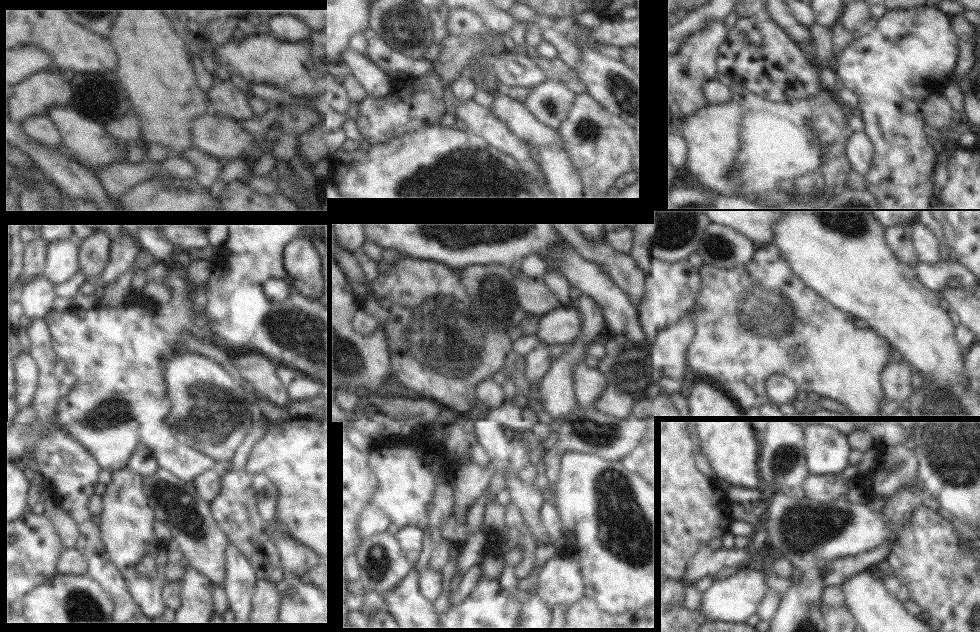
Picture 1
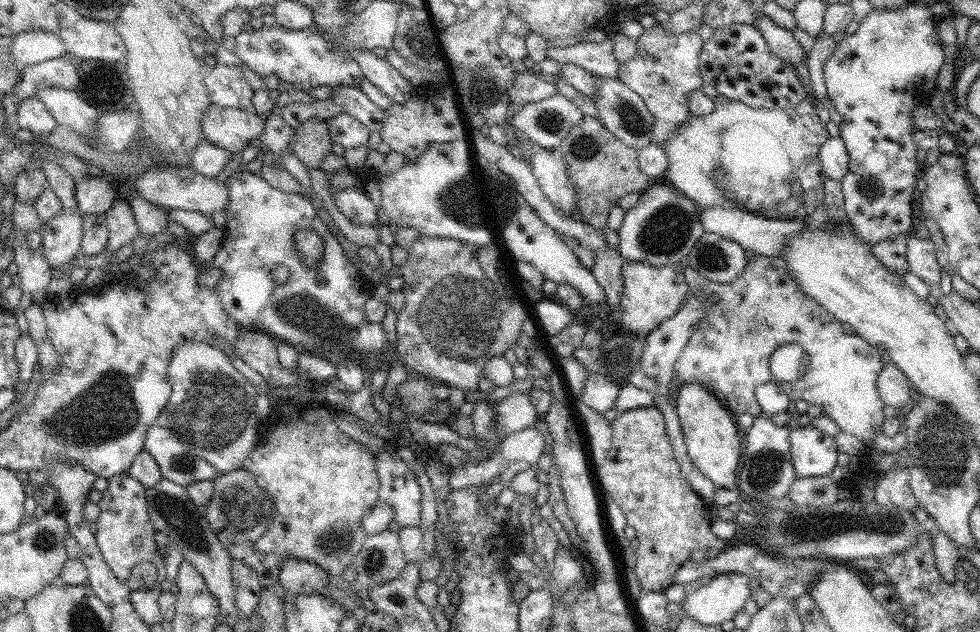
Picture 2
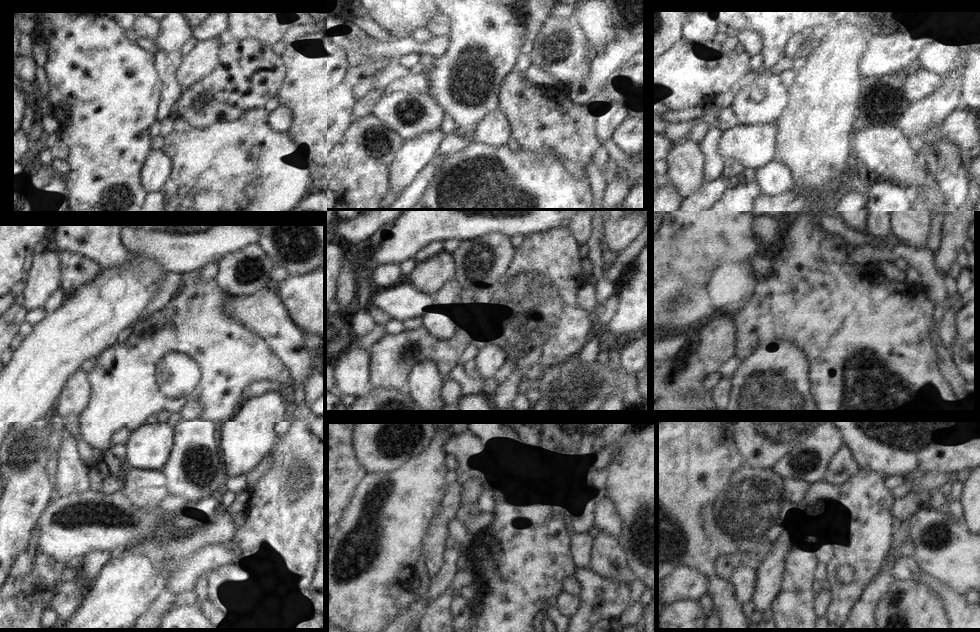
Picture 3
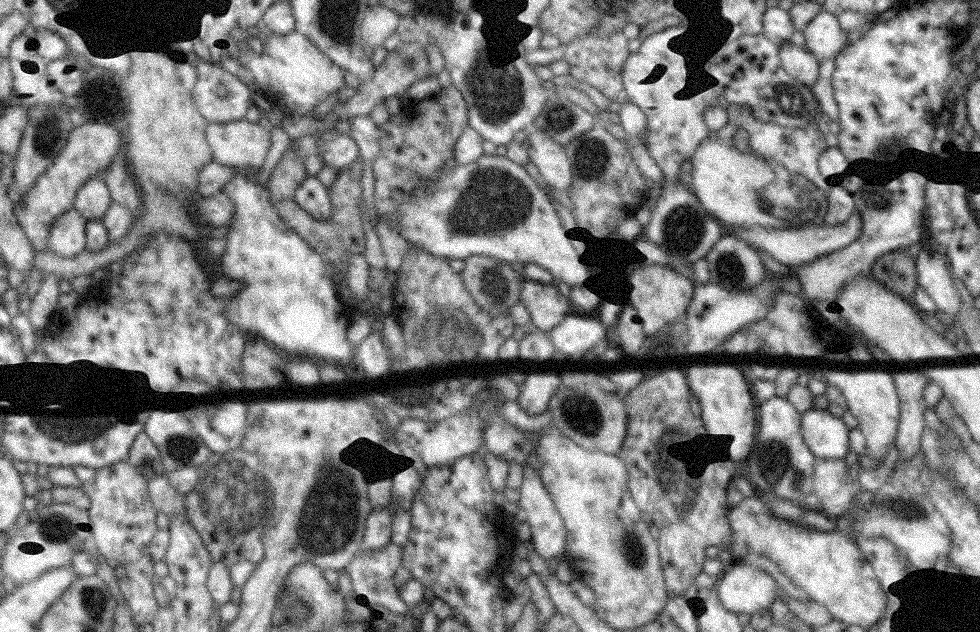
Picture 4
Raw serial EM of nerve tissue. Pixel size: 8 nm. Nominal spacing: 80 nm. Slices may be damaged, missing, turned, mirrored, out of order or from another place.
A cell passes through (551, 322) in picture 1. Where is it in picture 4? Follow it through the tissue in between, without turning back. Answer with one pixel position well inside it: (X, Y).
(575, 334)

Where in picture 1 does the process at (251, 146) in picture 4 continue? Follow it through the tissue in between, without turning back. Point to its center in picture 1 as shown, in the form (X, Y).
(224, 139)

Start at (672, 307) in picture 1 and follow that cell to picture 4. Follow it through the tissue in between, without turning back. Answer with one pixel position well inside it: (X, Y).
(659, 296)

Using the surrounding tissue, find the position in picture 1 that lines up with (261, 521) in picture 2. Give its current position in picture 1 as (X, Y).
(260, 514)

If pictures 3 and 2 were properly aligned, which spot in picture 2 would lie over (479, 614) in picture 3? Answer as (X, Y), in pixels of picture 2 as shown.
(518, 607)

